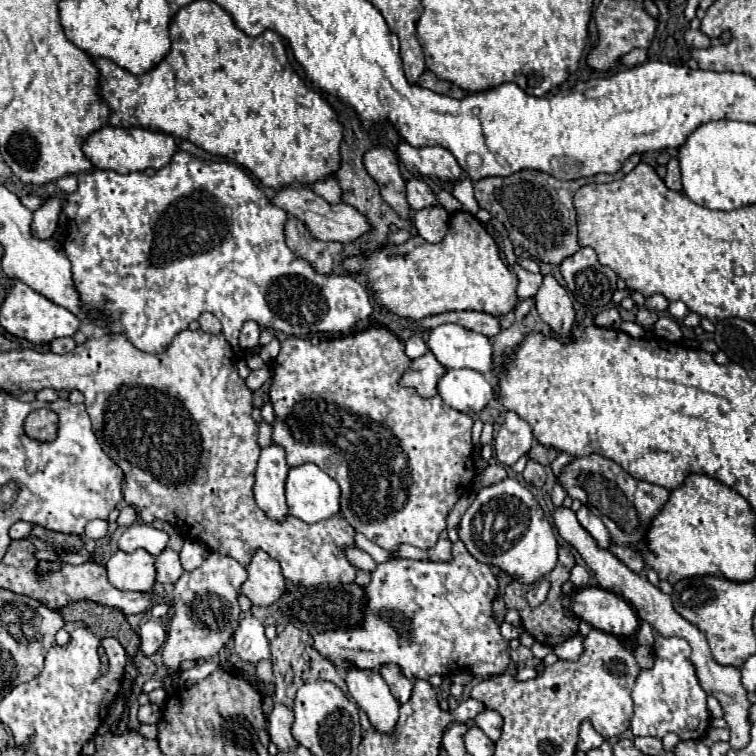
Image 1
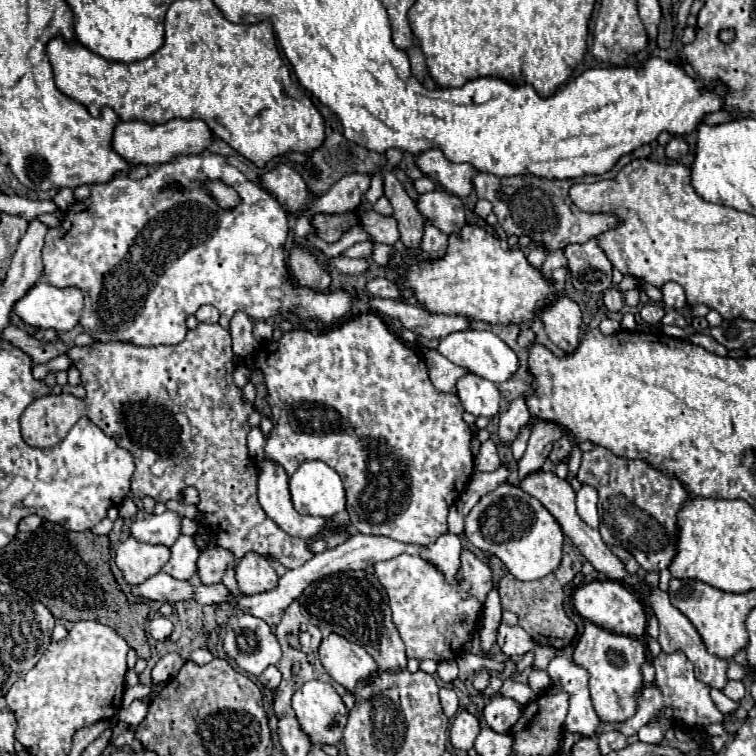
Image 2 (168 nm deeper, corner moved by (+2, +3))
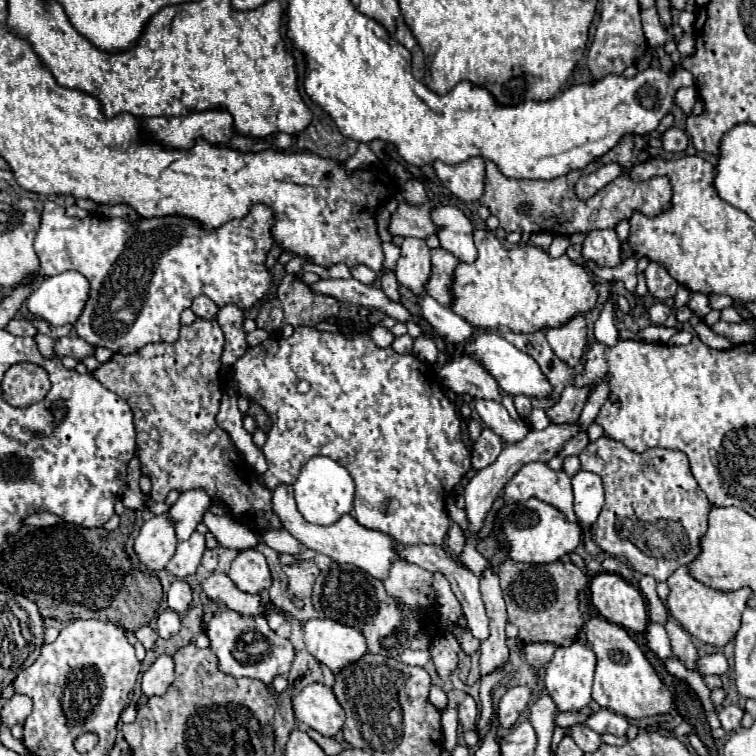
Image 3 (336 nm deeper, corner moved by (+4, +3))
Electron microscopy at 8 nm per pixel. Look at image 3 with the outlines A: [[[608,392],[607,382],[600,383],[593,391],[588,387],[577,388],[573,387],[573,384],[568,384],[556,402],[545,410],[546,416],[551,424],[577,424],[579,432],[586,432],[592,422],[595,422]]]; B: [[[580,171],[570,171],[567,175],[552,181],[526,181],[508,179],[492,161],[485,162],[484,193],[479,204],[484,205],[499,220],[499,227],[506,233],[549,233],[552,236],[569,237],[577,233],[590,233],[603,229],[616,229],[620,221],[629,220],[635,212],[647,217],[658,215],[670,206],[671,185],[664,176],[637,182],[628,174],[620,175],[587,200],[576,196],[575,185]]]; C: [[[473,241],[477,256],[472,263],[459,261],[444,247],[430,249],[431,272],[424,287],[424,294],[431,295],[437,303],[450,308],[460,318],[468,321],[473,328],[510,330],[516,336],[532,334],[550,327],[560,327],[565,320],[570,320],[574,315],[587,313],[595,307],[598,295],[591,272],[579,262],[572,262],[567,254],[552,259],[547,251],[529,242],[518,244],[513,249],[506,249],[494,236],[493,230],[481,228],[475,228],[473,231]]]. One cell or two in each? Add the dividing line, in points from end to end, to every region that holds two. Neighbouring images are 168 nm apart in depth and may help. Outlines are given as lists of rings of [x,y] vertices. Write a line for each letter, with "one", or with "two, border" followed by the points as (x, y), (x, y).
A: two, border (592, 391), (581, 408), (577, 423)
B: one
C: two, border (459, 261), (453, 268), (451, 282), (448, 287), (451, 298), (447, 306)

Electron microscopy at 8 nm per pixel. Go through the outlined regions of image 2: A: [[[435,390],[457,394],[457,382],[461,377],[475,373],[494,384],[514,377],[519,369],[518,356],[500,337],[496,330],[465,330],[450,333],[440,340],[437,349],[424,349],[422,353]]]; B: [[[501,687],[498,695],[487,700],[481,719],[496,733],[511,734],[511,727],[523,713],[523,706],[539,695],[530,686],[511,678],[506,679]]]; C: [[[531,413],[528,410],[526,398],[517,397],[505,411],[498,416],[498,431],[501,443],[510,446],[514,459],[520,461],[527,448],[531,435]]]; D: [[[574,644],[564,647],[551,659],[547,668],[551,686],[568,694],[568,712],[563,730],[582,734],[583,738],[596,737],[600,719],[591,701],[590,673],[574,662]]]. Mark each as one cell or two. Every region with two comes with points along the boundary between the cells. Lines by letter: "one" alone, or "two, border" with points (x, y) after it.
A: two, border (436, 349), (456, 364), (463, 366), (471, 372)
B: two, border (499, 694), (517, 700), (522, 706)
C: two, border (528, 426), (525, 425), (519, 429), (510, 446)
D: one

